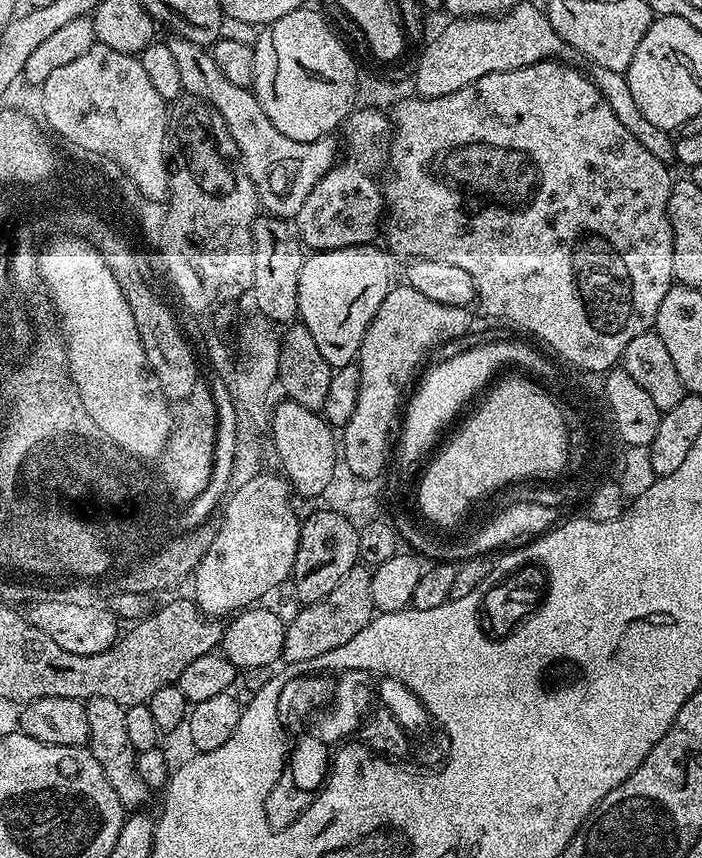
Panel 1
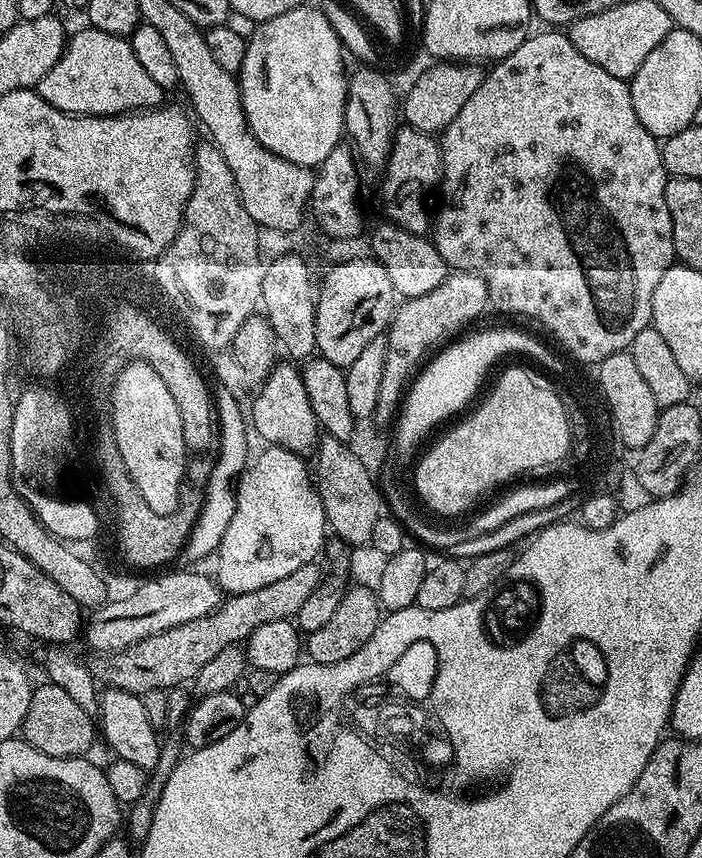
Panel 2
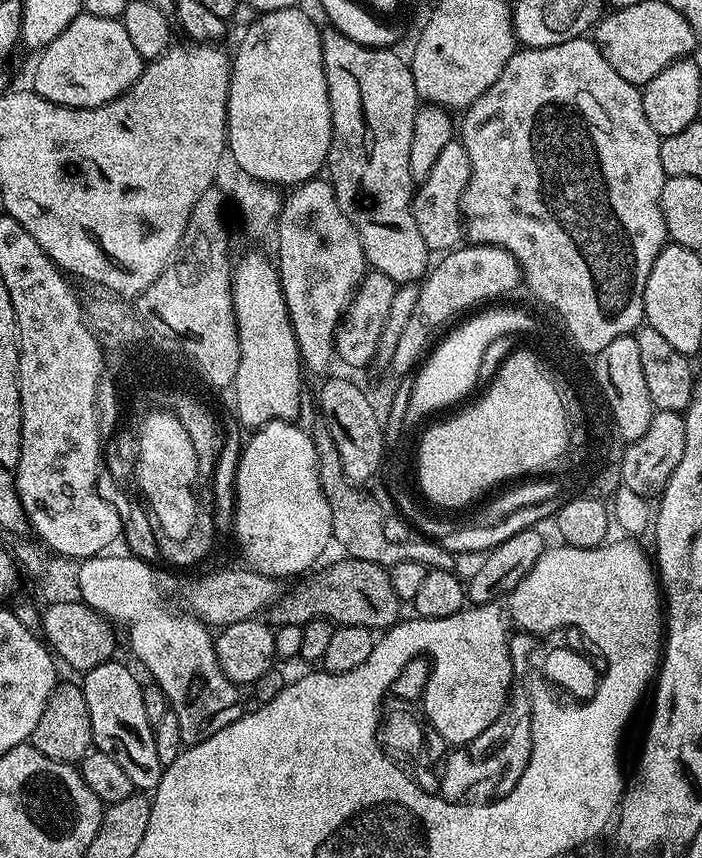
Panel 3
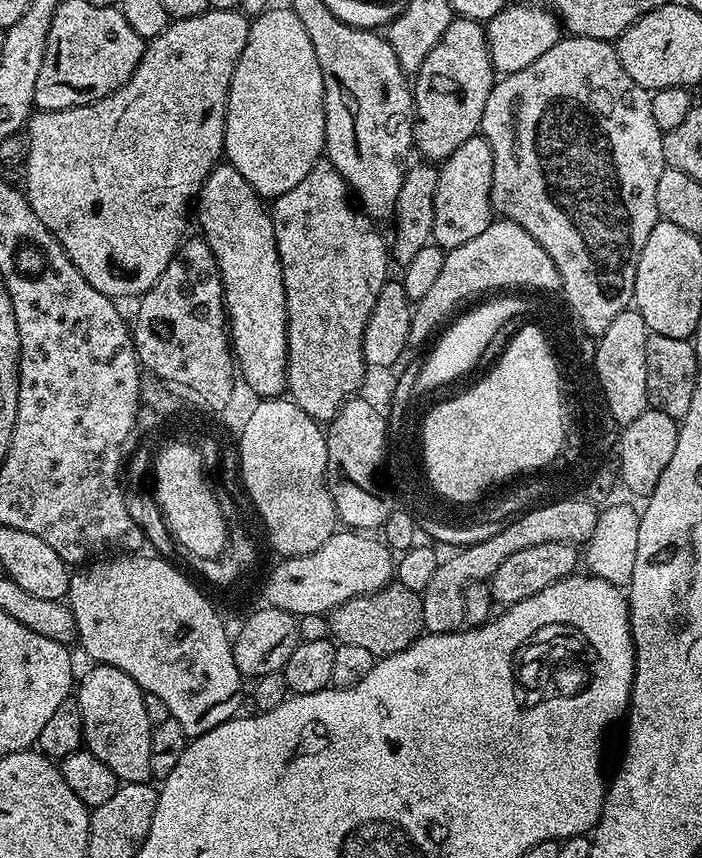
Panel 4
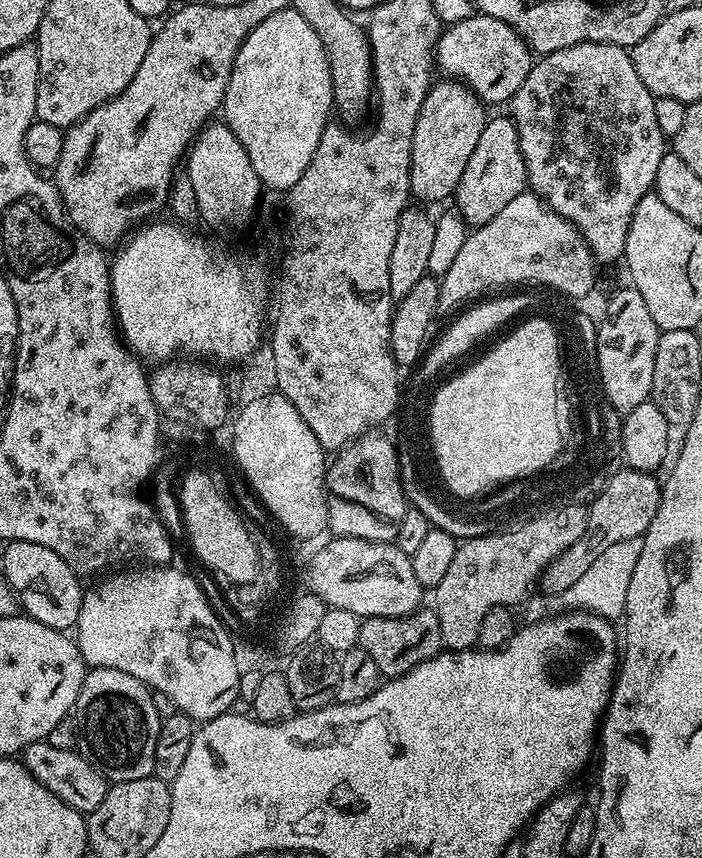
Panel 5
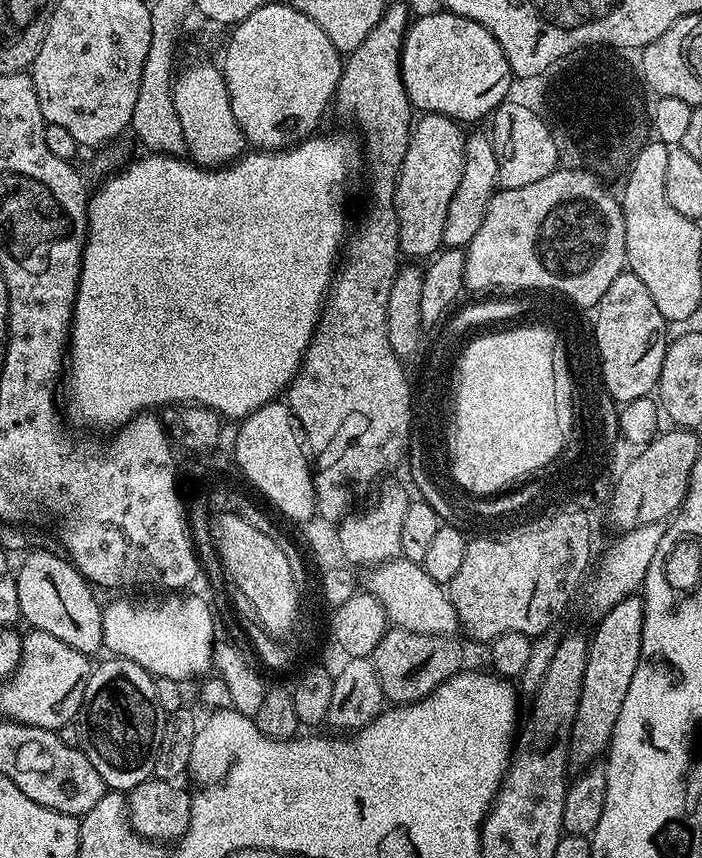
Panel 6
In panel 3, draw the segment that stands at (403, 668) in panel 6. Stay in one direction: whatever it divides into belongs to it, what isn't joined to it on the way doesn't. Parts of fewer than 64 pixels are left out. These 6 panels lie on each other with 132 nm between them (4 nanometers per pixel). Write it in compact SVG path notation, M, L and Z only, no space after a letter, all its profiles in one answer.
M343 558L329 568L321 567L309 580L301 579L297 588L283 593L280 599L267 609L269 625L309 624L311 620L331 620L337 626L362 626L373 630L387 630L401 619L402 602L394 594L394 586L388 577L389 569L374 562L362 562Z

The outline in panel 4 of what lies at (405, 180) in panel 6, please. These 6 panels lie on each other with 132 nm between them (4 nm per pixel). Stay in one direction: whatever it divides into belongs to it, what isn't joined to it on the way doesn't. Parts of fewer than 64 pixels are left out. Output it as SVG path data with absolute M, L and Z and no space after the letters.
M453 19L451 26L442 34L442 38L426 54L426 62L414 74L414 148L421 152L428 162L442 162L462 146L471 136L477 135L482 122L482 110L486 106L486 98L490 98L490 90L498 79L492 67L488 34L485 25L478 20Z

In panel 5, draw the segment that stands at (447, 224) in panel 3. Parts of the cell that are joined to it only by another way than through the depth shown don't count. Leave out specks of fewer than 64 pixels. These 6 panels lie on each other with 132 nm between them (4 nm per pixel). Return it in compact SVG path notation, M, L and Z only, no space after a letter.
M511 115L485 119L484 129L478 137L478 146L462 170L462 178L454 193L455 211L459 212L465 224L479 226L490 222L513 198L518 198L528 188L528 171L522 158L518 142L518 130Z

